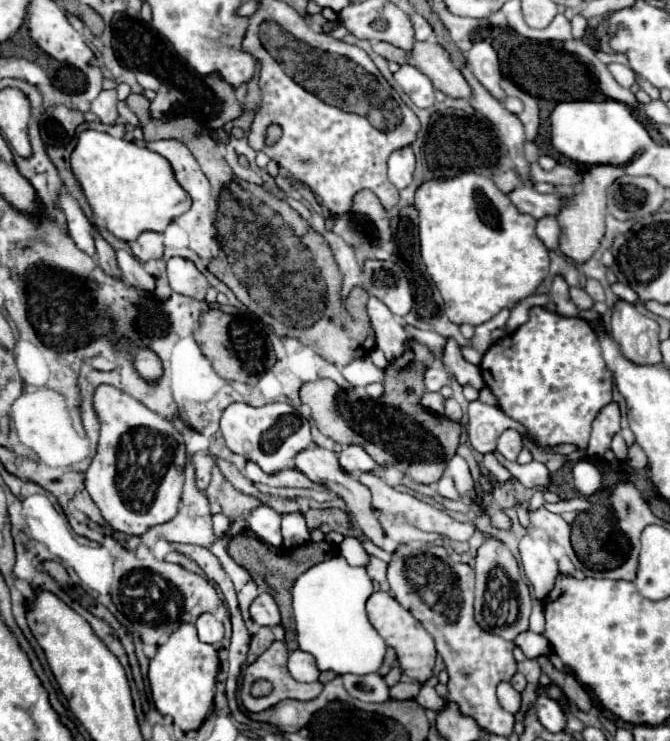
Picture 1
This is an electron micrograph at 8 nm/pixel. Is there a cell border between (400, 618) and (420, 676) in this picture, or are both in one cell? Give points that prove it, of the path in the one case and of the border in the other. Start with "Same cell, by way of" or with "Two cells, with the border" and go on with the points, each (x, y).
Same cell, by way of (409, 646)

